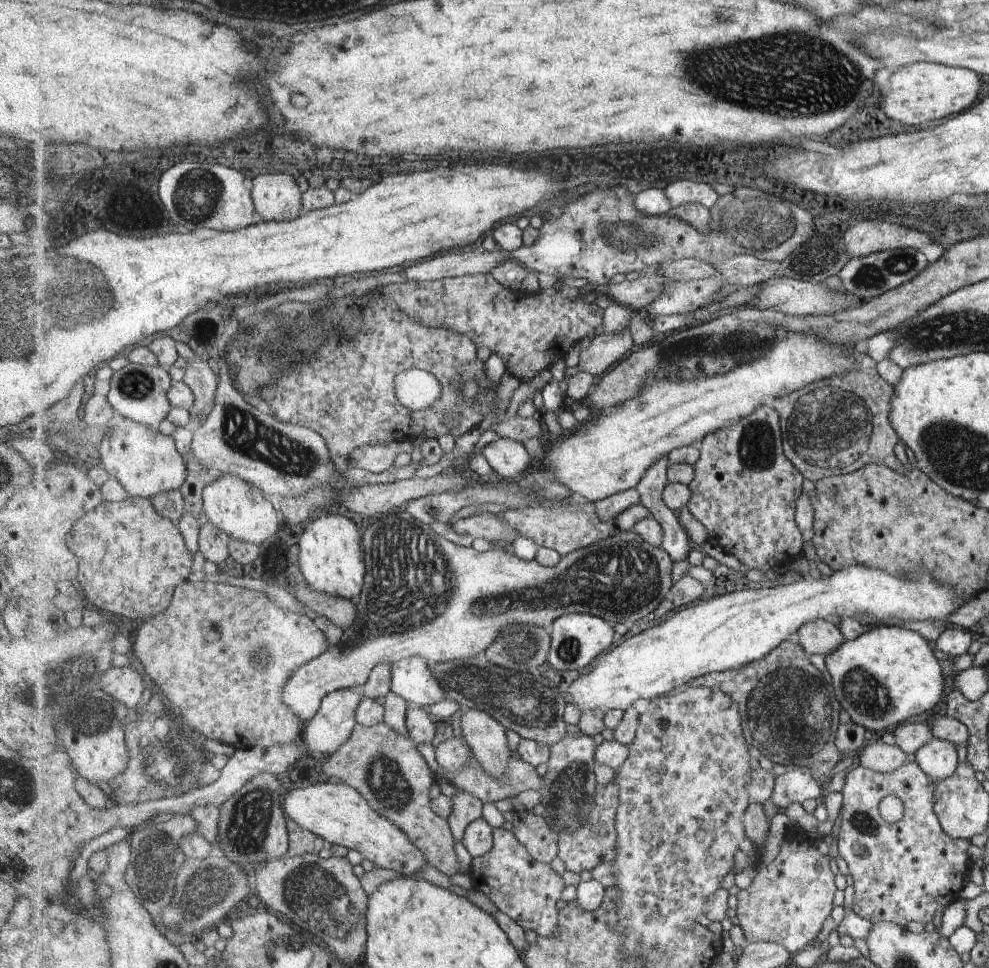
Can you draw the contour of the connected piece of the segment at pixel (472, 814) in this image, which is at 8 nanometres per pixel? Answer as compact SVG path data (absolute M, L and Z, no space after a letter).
M459 789L453 796L454 809L448 821L455 840L462 840L467 827L484 816L483 801L465 789Z

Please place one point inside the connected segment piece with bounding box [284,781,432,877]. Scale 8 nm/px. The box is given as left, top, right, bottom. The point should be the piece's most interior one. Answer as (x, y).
(339, 813)

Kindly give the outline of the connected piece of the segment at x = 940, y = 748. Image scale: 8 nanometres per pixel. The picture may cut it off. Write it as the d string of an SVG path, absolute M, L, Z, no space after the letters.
M935 737L917 749L913 758L931 780L950 777L957 768L954 743Z

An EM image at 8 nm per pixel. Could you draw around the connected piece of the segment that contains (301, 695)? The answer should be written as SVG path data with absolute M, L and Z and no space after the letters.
M407 510L403 512L399 511L398 514L389 513L386 516L374 519L362 537L364 549L366 550L366 581L359 596L359 602L356 604L358 615L355 622L344 630L343 638L341 638L339 644L329 646L315 660L296 669L282 690L282 701L302 722L307 722L307 720L312 719L319 712L323 699L329 693L339 689L364 686L370 679L370 674L379 663L391 662L391 664L395 664L397 661L415 655L424 656L431 664L444 663L445 661L454 661L457 659L478 658L479 655L485 654L486 650L498 640L504 629L509 629L511 625L531 625L550 629L555 620L567 613L589 613L606 619L612 625L619 624L619 622L627 622L628 625L631 625L633 622L649 616L653 610L657 610L657 606L665 600L665 596L668 596L674 586L673 576L671 576L674 560L671 558L671 555L662 546L658 547L651 544L647 539L644 539L639 533L635 532L635 530L617 532L612 537L607 537L605 540L596 542L594 545L573 551L567 556L562 557L552 567L546 567L536 558L532 561L518 558L512 551L508 551L503 547L495 546L491 550L478 552L475 548L468 546L467 541L456 543L447 540L444 536L437 534L435 530L431 530L430 525L421 522L412 514L409 514Z

